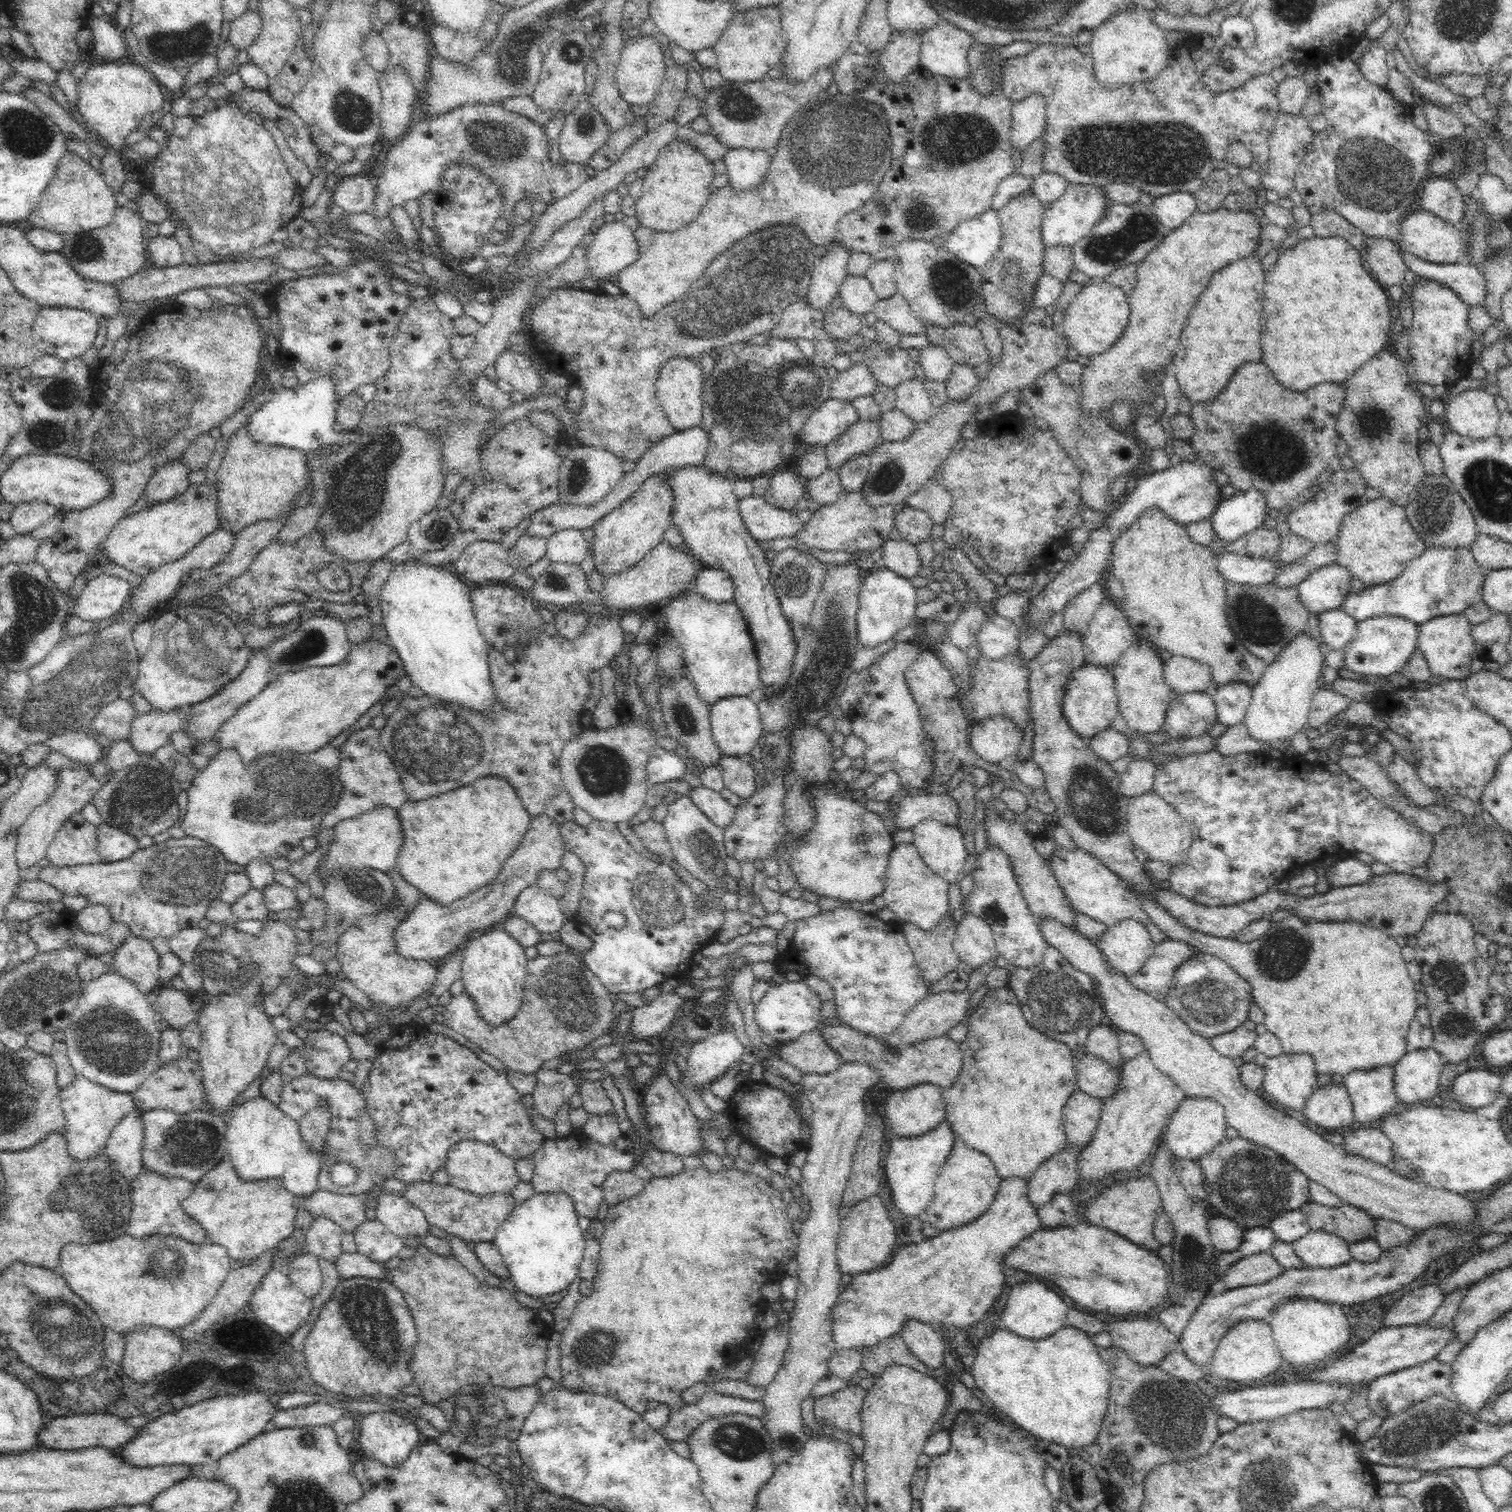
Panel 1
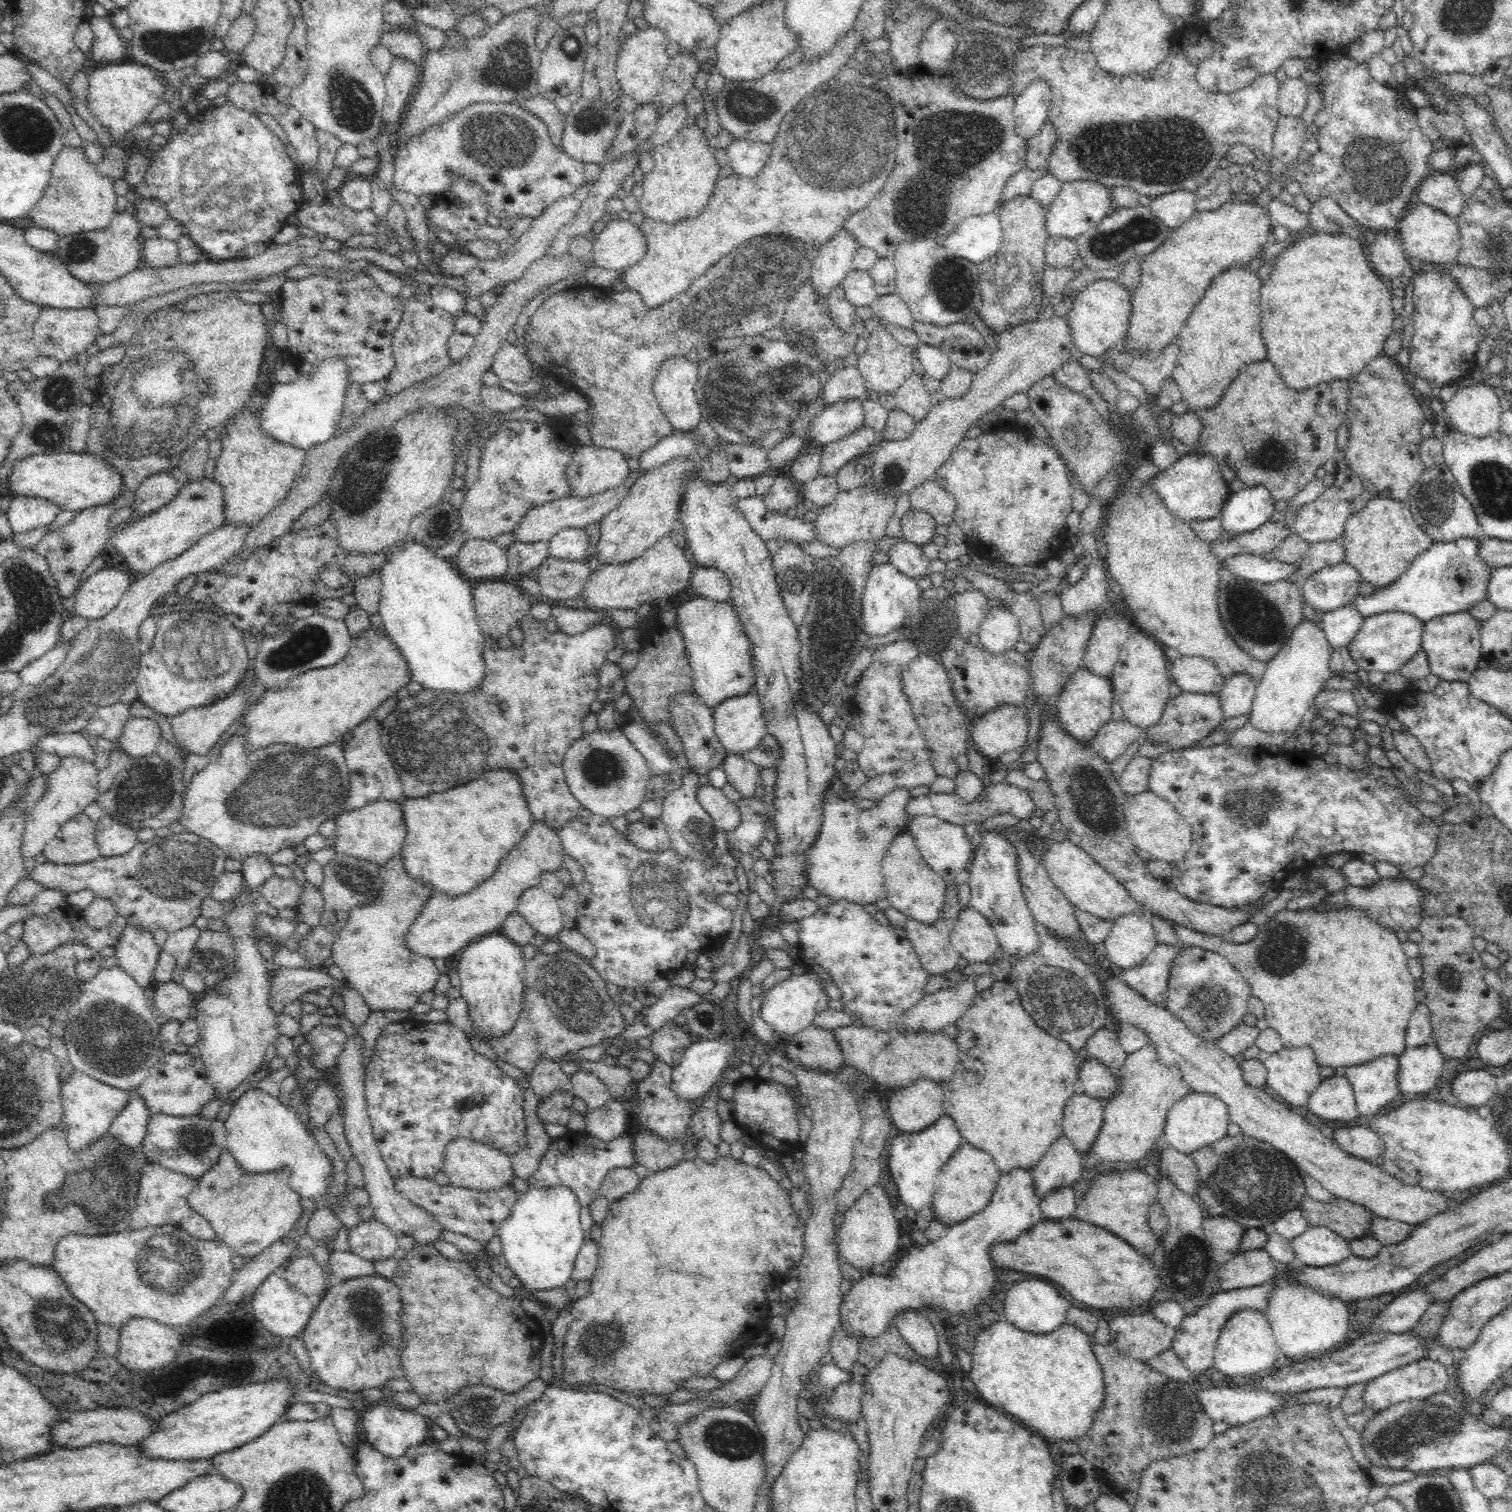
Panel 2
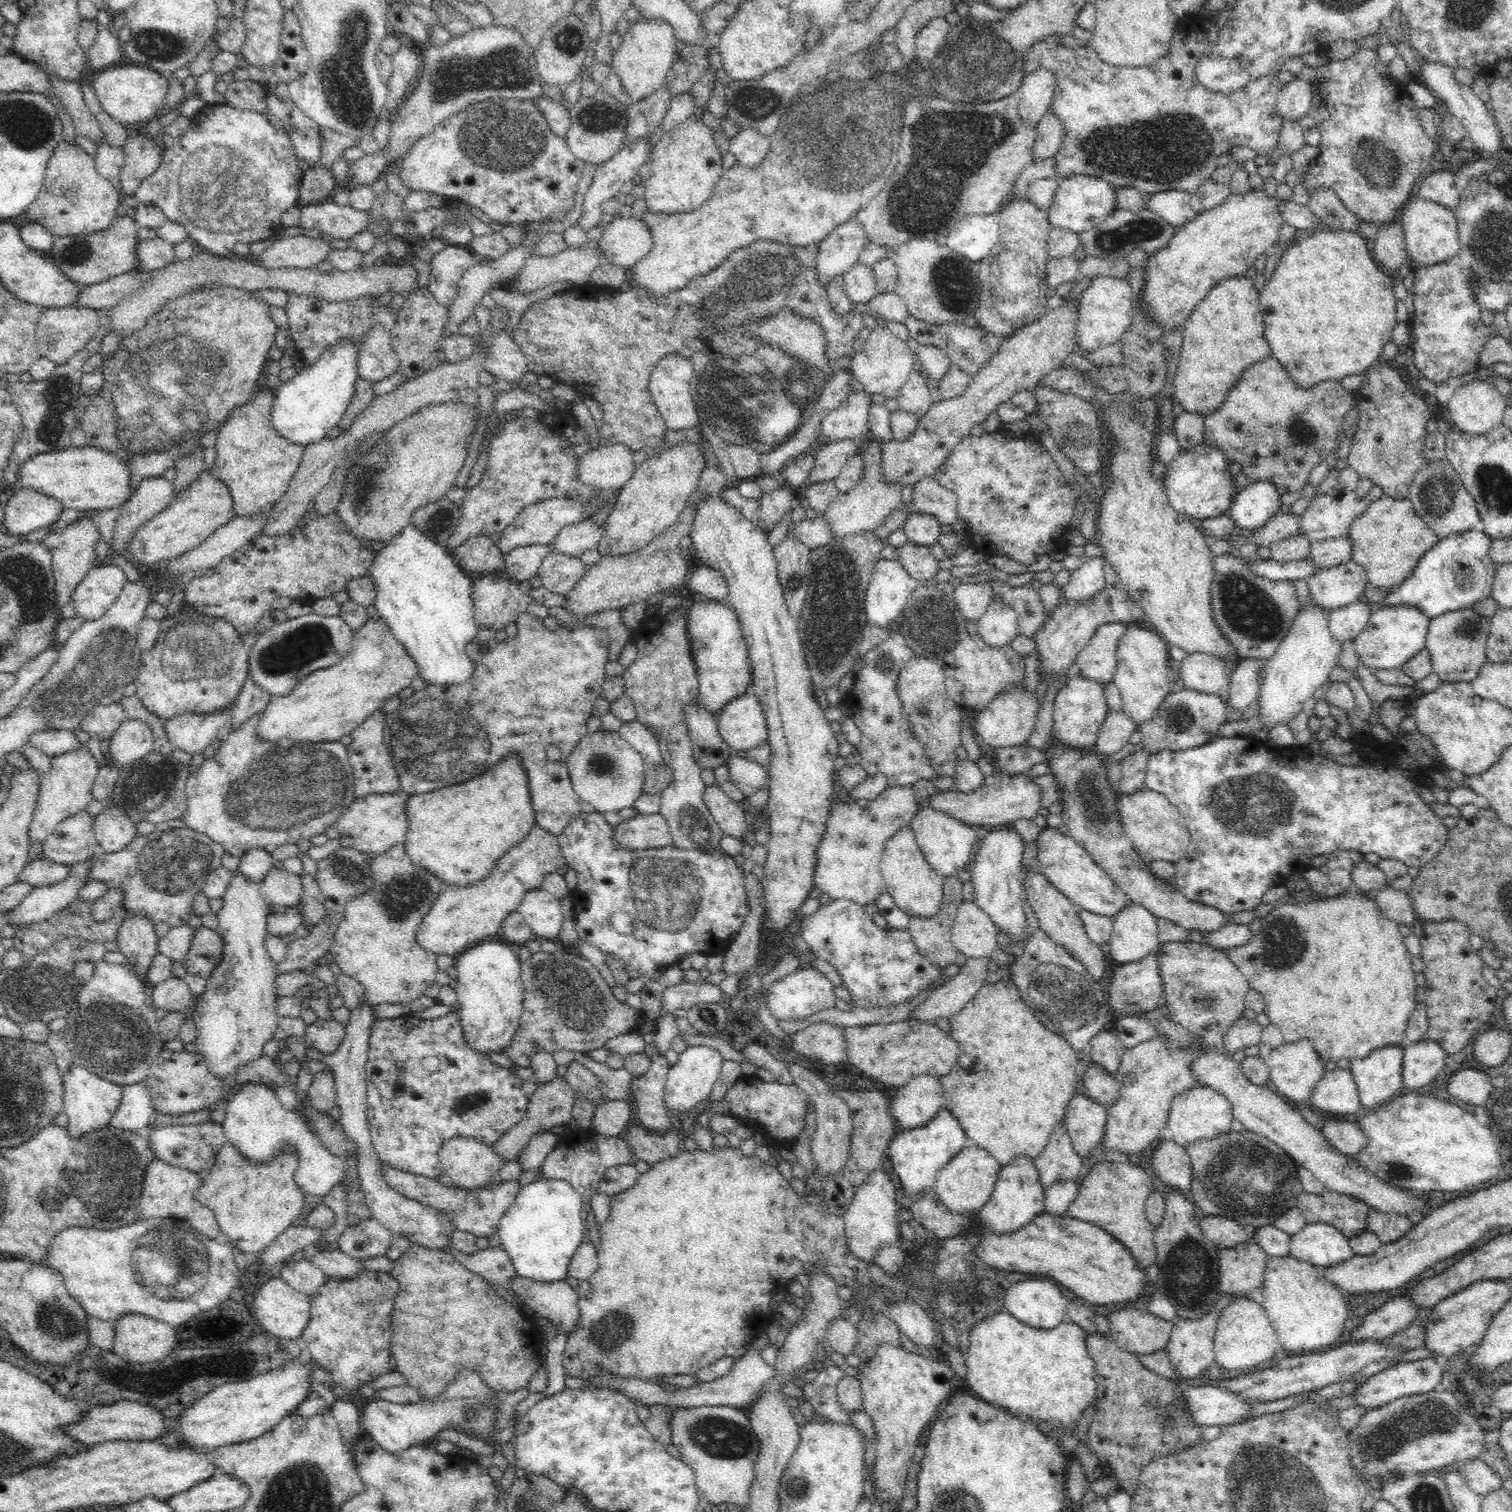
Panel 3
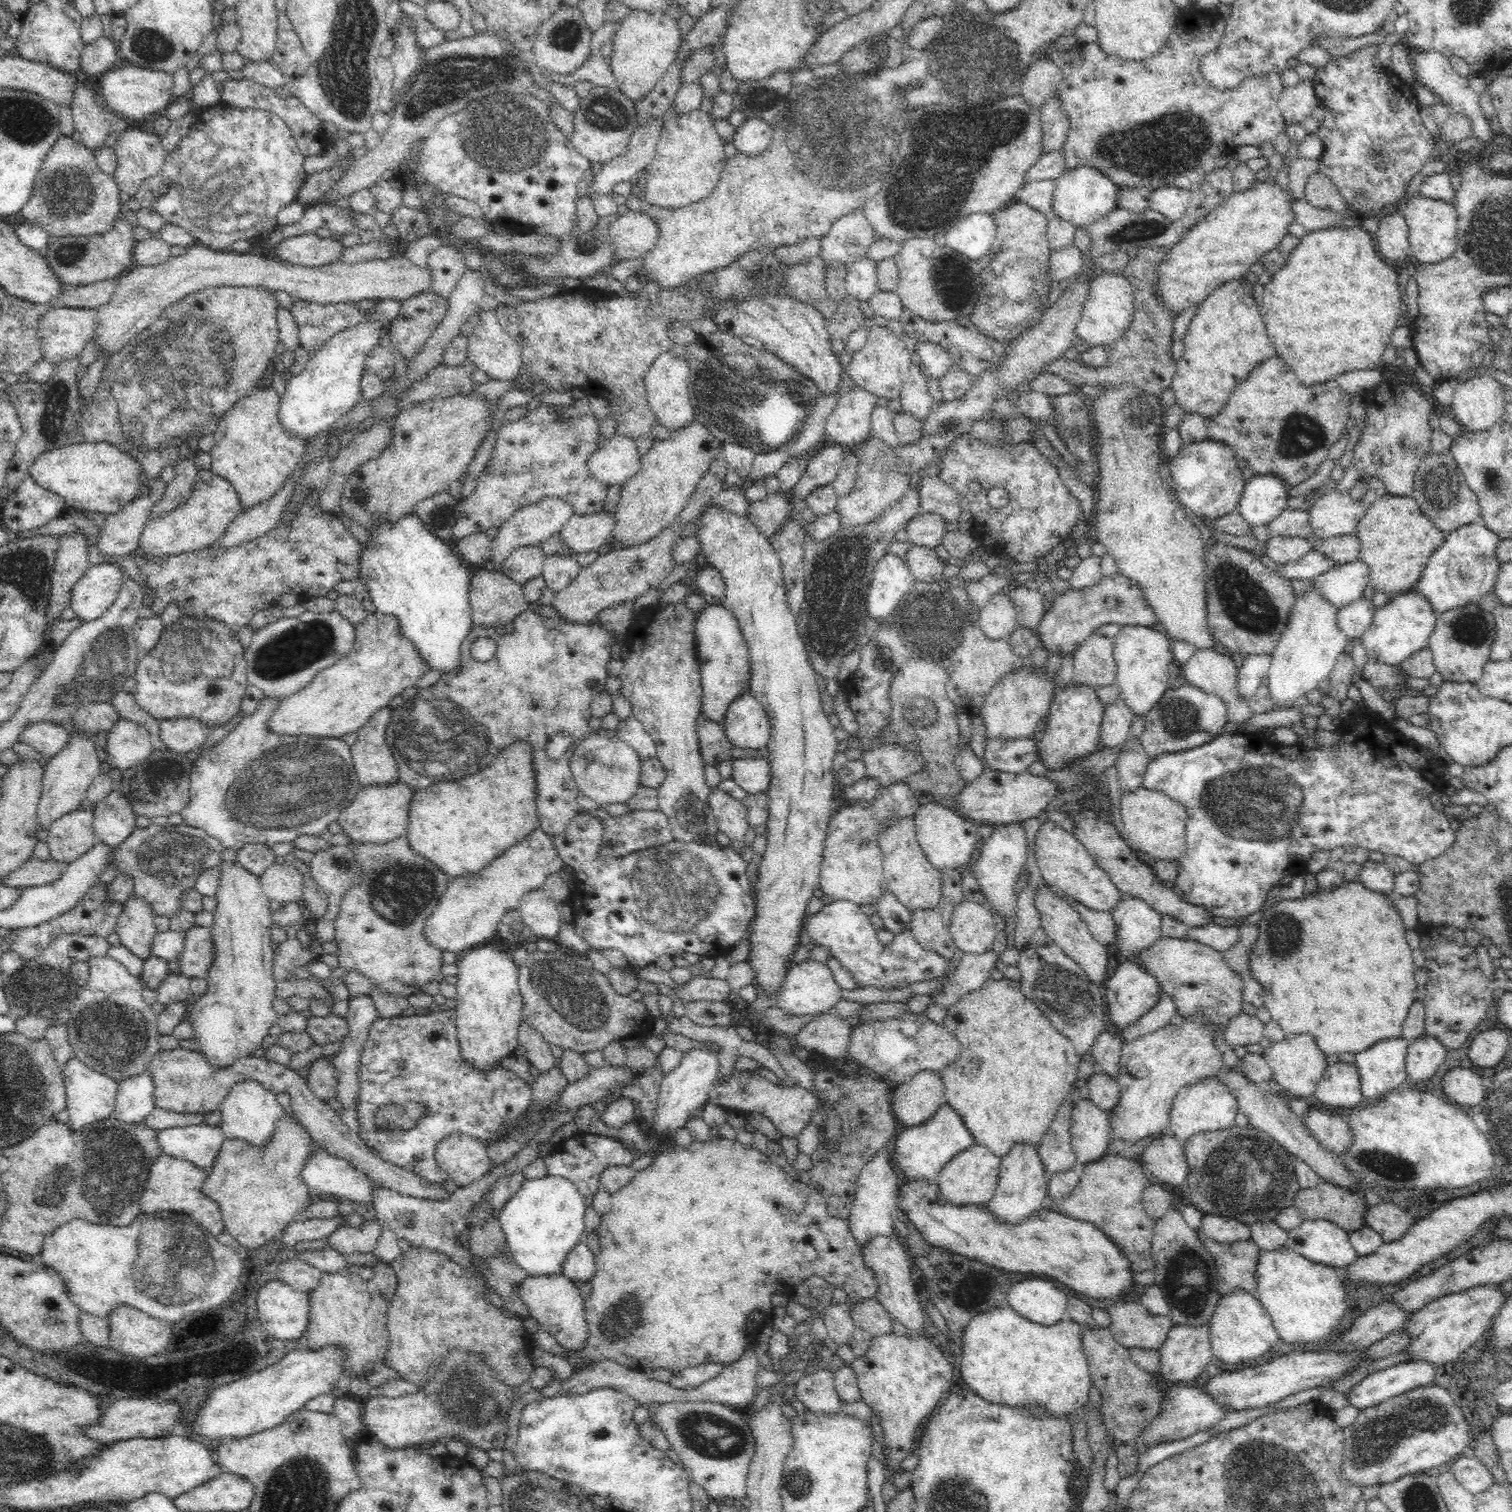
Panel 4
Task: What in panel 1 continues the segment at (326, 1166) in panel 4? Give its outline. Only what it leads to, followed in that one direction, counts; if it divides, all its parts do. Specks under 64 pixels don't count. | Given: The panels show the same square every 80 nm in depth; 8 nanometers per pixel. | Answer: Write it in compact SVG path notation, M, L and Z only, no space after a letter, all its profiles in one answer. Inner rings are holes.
M261 1095L236 1105L226 1121L226 1146L240 1181L281 1178L288 1192L304 1198L320 1190L317 1178L321 1169L321 1153L307 1148L300 1134L299 1123L286 1117L278 1109L278 1104Z

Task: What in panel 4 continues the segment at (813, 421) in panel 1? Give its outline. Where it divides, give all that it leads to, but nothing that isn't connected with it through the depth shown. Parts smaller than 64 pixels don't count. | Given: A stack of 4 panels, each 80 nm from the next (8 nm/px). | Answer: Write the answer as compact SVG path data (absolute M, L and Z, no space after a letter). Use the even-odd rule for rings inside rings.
M858 386L841 393L838 404L824 424L826 442L851 447L869 437L871 412L878 396Z

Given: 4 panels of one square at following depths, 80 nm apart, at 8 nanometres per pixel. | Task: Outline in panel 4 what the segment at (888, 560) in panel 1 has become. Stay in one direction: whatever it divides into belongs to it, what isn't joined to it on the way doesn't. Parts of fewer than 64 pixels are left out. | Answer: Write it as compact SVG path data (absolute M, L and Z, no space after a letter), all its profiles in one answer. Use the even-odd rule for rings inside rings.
M911 544L904 559L916 581L941 585L945 564L935 548Z

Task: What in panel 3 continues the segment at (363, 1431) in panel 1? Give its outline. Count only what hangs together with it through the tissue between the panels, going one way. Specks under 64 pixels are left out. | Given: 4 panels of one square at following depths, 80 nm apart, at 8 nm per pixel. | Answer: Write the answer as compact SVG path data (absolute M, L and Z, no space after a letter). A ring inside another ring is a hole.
M462 1370L456 1382L452 1382L446 1392L442 1392L442 1396L420 1398L412 1404L396 1404L381 1398L368 1401L364 1410L361 1410L361 1428L366 1430L365 1434L372 1437L376 1444L392 1454L403 1451L410 1445L421 1445L444 1429L454 1430L456 1426L462 1431L468 1430L476 1434L482 1434L484 1430L497 1432L493 1424L502 1396L500 1392L484 1384L472 1370Z

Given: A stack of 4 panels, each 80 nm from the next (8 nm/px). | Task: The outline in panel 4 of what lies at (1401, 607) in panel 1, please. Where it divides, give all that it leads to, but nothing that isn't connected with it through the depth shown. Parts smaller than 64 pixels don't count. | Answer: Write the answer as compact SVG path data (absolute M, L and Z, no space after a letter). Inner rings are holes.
M1477 520L1453 530L1445 536L1444 542L1434 550L1422 570L1420 582L1406 592L1420 593L1428 599L1436 615L1470 604L1478 604L1495 588L1501 563L1495 555L1495 548L1501 538L1485 523Z

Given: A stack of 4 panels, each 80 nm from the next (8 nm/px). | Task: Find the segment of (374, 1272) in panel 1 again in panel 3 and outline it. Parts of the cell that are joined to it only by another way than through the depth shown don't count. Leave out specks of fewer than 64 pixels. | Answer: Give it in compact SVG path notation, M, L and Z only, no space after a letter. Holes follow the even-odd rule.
M328 1249L322 1253L318 1250L315 1254L306 1258L310 1259L316 1267L331 1278L346 1278L365 1270L364 1265L360 1263L360 1259L348 1256L340 1249Z

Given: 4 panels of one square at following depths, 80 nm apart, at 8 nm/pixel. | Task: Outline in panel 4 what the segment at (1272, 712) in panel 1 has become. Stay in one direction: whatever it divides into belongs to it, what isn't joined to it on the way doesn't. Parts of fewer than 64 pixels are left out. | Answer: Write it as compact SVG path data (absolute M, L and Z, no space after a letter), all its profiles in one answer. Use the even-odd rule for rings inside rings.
M1312 586L1301 596L1296 596L1286 629L1278 645L1271 654L1271 665L1267 674L1270 700L1280 710L1282 705L1295 702L1299 697L1306 697L1318 684L1330 676L1336 664L1338 654L1350 640L1338 629L1336 614L1338 607L1322 598L1316 586Z

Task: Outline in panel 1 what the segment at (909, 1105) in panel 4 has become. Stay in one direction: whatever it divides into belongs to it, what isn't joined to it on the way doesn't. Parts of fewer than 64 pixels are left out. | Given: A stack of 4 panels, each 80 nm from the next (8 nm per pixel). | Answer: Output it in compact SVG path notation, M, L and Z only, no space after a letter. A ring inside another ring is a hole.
M922 1084L886 1098L886 1122L900 1137L922 1136L947 1121L946 1106L938 1086Z

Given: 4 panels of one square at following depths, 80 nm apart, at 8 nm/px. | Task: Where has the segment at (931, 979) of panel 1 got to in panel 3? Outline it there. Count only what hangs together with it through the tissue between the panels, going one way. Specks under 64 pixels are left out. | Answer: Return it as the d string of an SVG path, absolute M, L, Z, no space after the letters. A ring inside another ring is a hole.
M956 876L944 877L943 901L932 918L911 916L907 930L917 946L918 952L923 954L932 964L944 969L948 964L956 961L958 949L952 943L951 928L958 907L963 903L963 883Z

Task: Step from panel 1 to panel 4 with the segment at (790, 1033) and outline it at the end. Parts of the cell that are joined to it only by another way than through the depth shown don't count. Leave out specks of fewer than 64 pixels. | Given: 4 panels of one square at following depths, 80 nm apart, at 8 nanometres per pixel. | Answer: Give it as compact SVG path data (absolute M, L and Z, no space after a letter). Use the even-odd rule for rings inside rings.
M803 960L797 964L792 964L786 973L784 982L775 996L775 1006L790 1014L818 1015L822 1012L832 1011L833 1006L840 1002L841 989L834 981L830 969L824 963Z

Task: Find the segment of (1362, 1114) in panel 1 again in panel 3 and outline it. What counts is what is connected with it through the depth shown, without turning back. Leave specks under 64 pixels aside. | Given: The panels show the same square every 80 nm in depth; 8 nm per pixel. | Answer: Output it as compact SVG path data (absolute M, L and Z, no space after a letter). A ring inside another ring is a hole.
M1388 1046L1352 1061L1350 1073L1356 1081L1361 1112L1370 1112L1404 1090L1402 1062L1404 1046Z

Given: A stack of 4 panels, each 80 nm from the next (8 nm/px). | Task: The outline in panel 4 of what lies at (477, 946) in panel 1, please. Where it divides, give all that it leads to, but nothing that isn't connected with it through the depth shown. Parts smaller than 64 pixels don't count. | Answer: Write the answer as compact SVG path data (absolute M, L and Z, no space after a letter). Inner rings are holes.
M484 944L462 952L455 964L458 967L455 1023L462 1059L481 1072L494 1070L502 1059L514 1055L519 1044L523 1015L519 968L514 965L510 951Z

